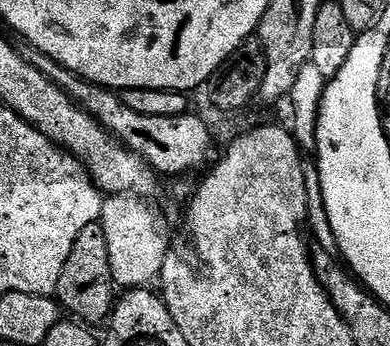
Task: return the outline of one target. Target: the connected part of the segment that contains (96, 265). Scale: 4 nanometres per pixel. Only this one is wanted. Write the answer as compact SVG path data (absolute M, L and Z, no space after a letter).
M101 222L93 223L81 231L80 237L76 237L76 245L72 245L68 261L64 261L64 273L60 273L56 298L65 310L67 307L74 314L71 316L75 320L86 325L105 324L116 302L114 291L116 284L108 261L108 241L104 238Z

